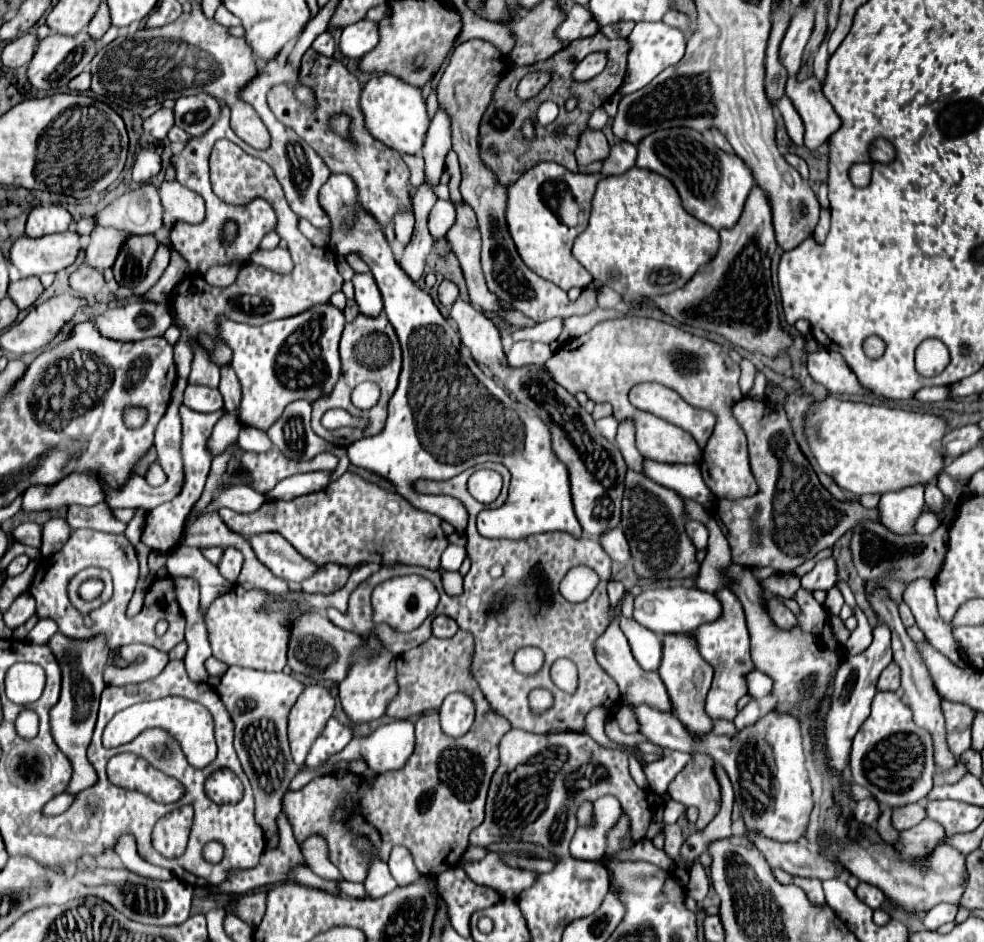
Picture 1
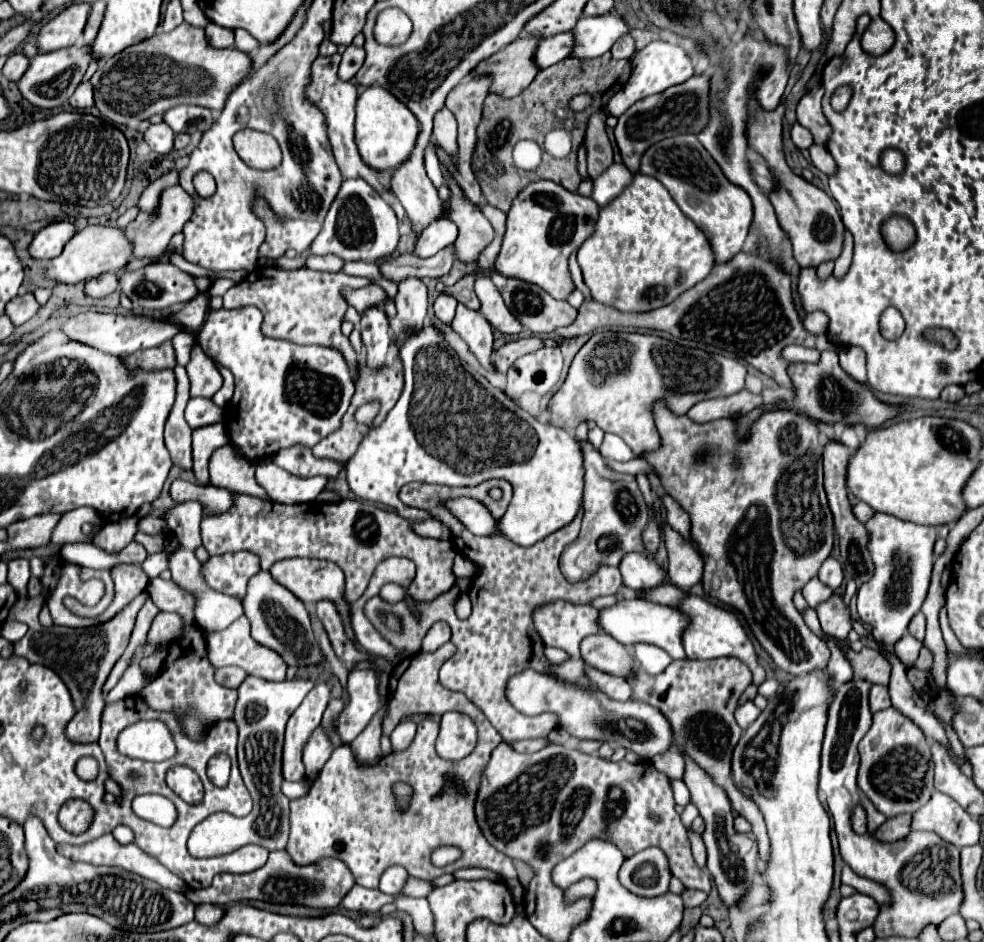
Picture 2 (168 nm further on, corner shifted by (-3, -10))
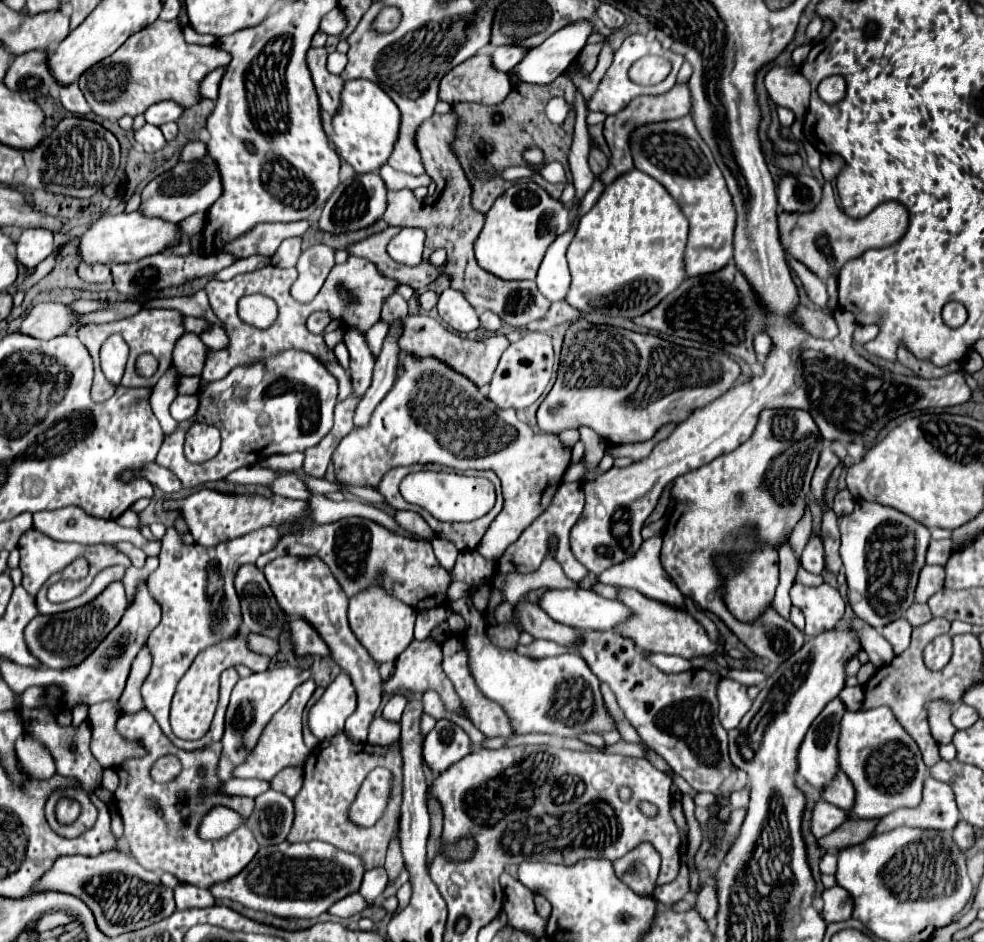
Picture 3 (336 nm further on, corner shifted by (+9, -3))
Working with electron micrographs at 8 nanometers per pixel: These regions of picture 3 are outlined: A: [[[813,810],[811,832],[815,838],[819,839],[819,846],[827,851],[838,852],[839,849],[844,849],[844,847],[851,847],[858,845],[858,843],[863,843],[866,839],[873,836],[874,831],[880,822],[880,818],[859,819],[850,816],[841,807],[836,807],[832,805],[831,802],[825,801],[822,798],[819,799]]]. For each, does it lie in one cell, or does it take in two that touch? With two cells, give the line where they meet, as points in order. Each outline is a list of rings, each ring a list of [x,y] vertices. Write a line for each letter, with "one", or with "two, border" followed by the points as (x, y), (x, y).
A: two, border (850, 817), (834, 830), (819, 839)

